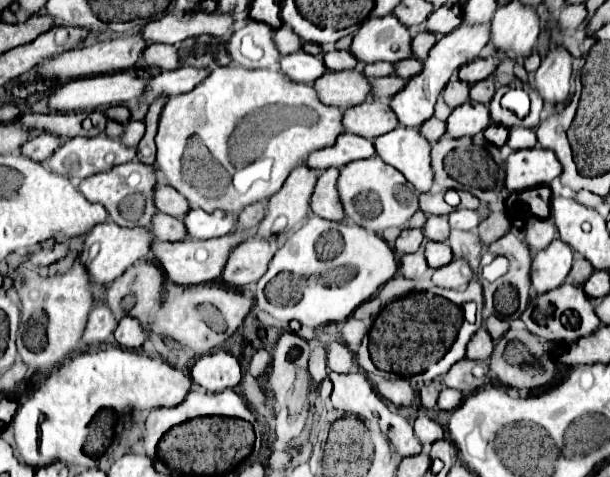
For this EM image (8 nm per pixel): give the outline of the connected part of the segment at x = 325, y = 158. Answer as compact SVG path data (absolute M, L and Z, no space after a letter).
M343 133L339 135L339 139L335 141L335 145L327 147L327 149L319 149L313 151L307 159L307 167L315 169L315 171L325 171L327 167L343 167L349 161L355 159L367 159L369 155L375 155L375 147L373 141L363 139L359 135L351 135L351 133Z

